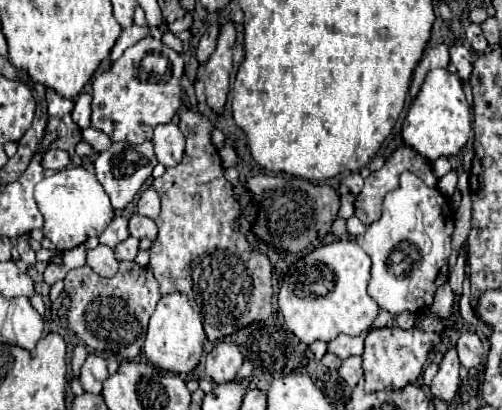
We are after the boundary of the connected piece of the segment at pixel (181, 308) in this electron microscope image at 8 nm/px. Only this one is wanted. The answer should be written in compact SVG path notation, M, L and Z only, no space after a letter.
M176 291L176 293L164 295L158 301L158 307L154 309L150 323L148 323L144 355L154 367L158 367L162 371L186 375L198 365L198 361L204 353L204 341L206 341L206 333L204 333L200 315L192 309L188 297Z

